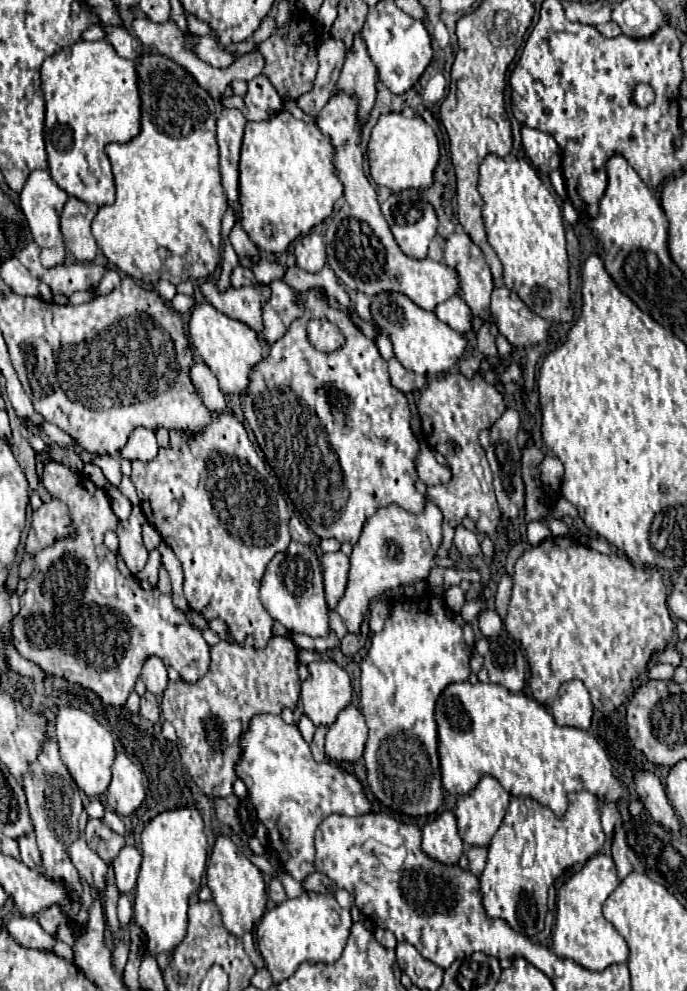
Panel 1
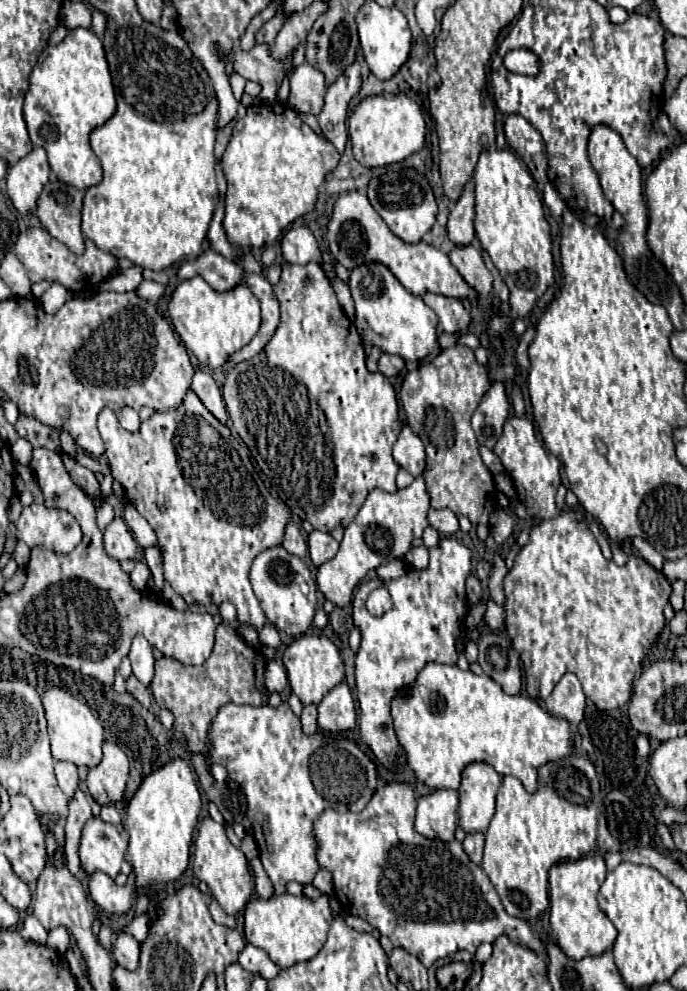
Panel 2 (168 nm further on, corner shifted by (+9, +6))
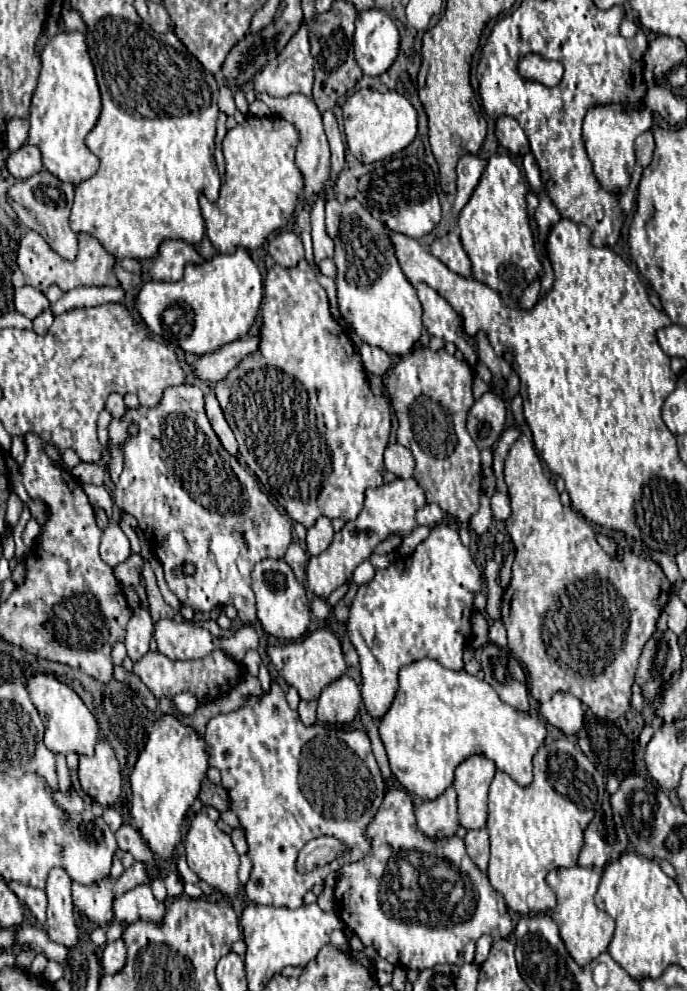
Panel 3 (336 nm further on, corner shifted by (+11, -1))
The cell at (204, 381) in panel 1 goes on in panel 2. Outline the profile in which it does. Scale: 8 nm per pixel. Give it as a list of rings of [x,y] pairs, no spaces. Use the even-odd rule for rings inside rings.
[[[195,370],[193,380],[191,380],[191,390],[199,396],[199,400],[205,404],[205,408],[221,422],[227,422],[227,410],[225,410],[225,402],[221,396],[221,390],[217,388],[215,380],[211,378],[209,372],[203,370]]]

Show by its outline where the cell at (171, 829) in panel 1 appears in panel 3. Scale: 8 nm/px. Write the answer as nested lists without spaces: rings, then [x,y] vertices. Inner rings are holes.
[[[161,715],[151,723],[147,743],[137,757],[131,773],[131,815],[139,831],[149,843],[149,849],[167,861],[175,855],[175,847],[183,837],[185,815],[199,795],[201,777],[209,769],[209,751],[205,739],[193,729],[183,725],[173,715]]]

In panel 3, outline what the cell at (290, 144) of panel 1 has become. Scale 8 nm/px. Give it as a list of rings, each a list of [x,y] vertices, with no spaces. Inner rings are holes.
[[[249,117],[243,125],[237,125],[227,131],[227,137],[223,139],[223,155],[225,155],[225,181],[221,185],[219,197],[213,203],[203,203],[203,219],[205,219],[205,231],[211,239],[213,247],[219,253],[233,253],[237,247],[245,249],[257,249],[263,245],[265,237],[273,233],[279,227],[285,227],[295,211],[297,199],[303,189],[303,177],[299,169],[295,167],[295,149],[297,149],[299,137],[295,133],[295,127],[281,117]]]

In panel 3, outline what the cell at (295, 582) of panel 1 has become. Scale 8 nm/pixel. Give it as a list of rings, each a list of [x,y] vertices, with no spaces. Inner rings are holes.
[[[263,559],[255,565],[251,577],[257,597],[257,617],[263,631],[277,639],[299,639],[307,631],[307,625],[311,621],[311,609],[305,587],[297,583],[291,567],[283,559]]]

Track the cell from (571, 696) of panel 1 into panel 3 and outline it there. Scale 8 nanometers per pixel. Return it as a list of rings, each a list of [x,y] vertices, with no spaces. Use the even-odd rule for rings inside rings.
[[[555,693],[549,701],[541,703],[541,715],[549,725],[571,735],[584,727],[584,710],[581,701],[571,693]]]

